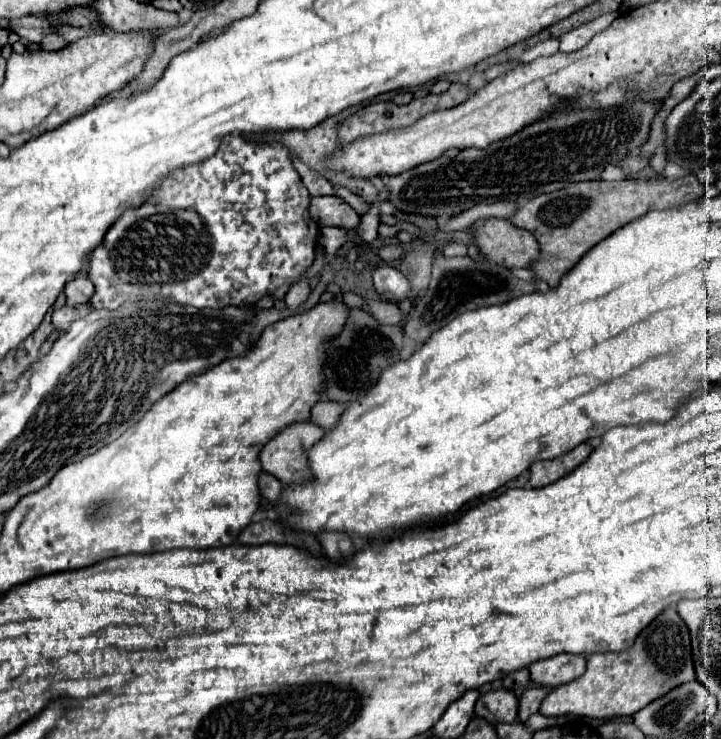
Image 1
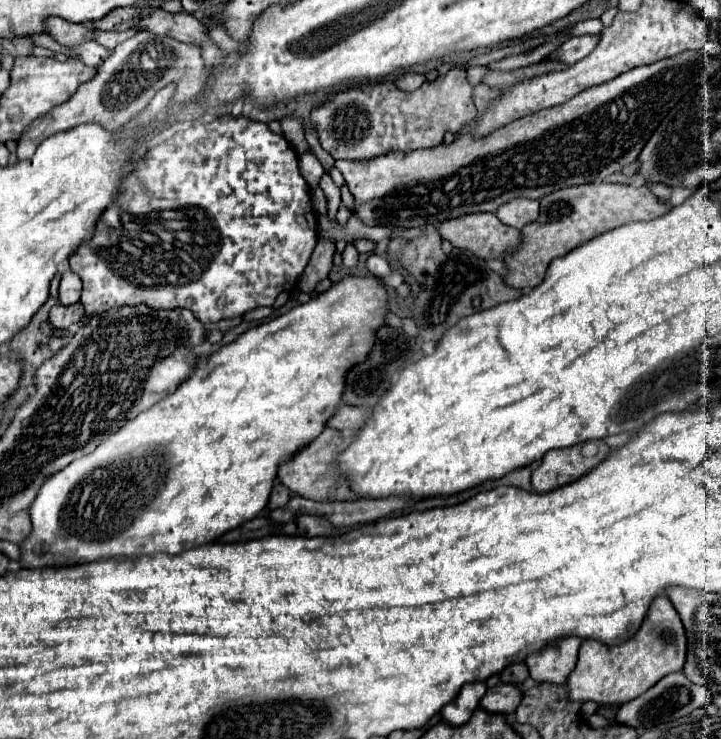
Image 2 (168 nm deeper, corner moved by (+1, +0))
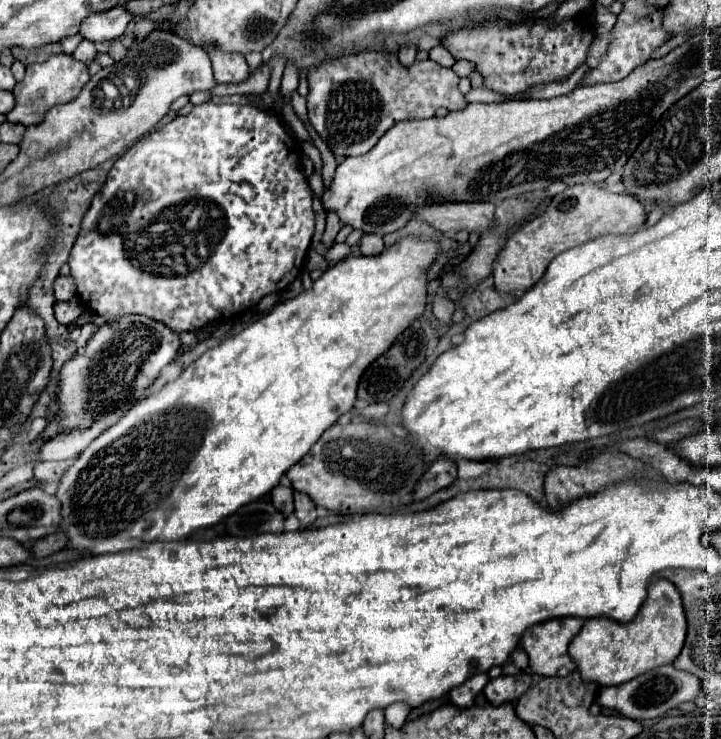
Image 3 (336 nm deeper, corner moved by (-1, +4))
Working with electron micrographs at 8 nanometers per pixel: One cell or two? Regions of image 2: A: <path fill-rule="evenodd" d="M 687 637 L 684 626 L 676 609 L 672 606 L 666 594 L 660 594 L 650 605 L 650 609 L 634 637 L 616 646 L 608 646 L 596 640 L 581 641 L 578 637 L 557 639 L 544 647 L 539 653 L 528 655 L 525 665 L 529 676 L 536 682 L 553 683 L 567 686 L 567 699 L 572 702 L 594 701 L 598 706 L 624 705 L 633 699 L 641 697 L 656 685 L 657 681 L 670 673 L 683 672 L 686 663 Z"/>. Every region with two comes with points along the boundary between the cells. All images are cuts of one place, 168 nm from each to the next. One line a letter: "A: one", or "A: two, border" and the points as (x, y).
A: two, border (583, 641), (579, 646), (575, 666), (567, 676), (565, 684)

